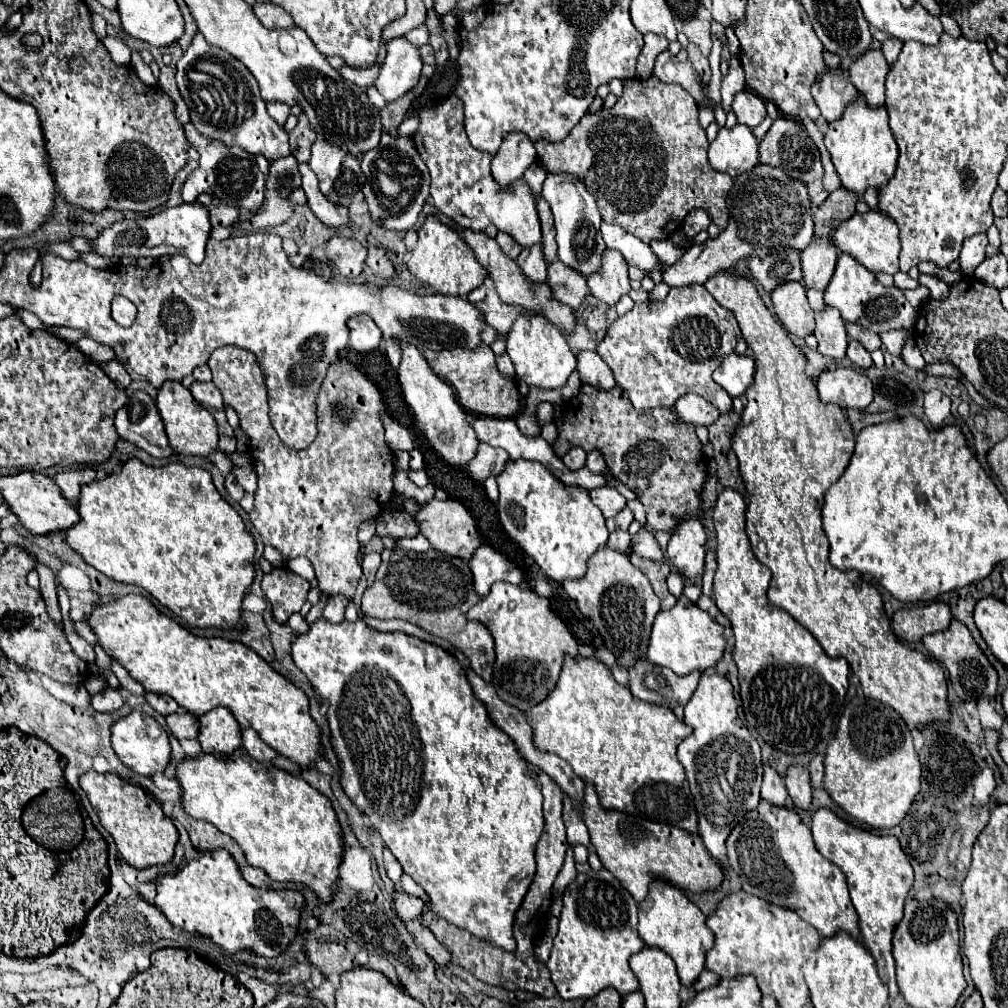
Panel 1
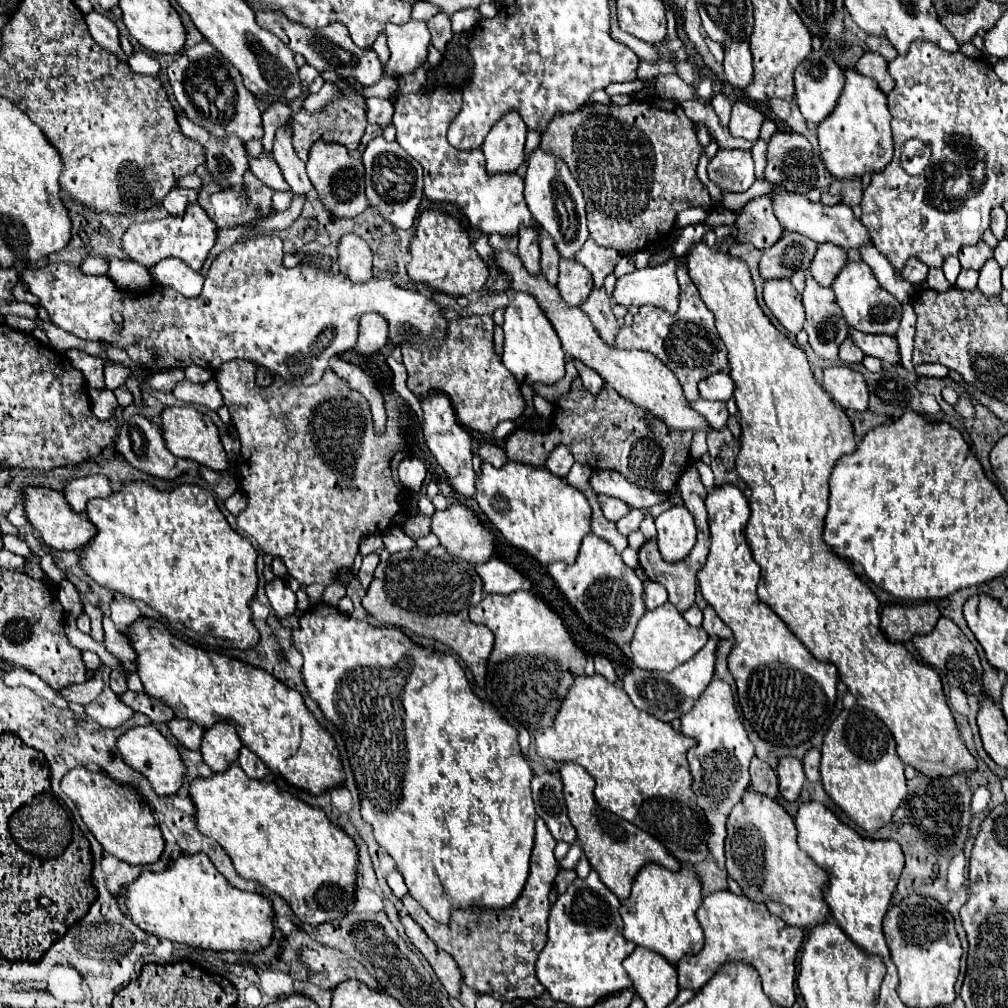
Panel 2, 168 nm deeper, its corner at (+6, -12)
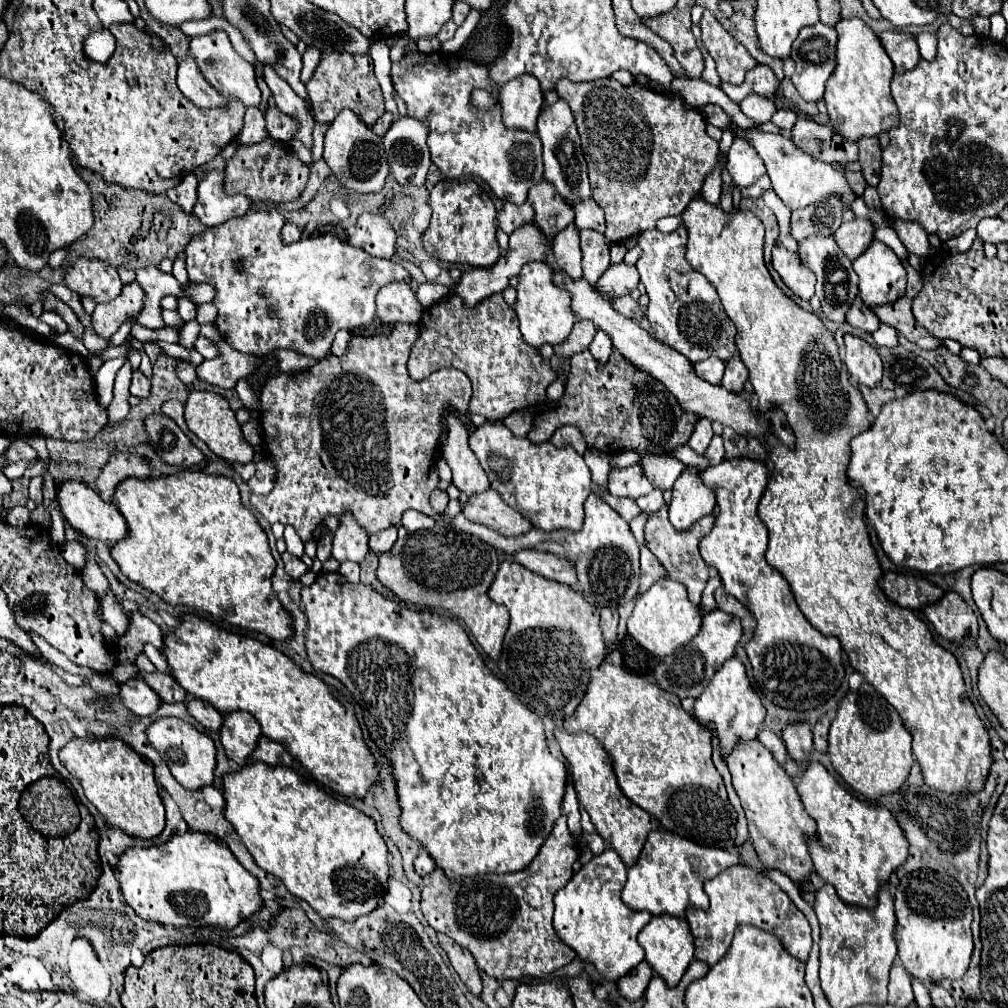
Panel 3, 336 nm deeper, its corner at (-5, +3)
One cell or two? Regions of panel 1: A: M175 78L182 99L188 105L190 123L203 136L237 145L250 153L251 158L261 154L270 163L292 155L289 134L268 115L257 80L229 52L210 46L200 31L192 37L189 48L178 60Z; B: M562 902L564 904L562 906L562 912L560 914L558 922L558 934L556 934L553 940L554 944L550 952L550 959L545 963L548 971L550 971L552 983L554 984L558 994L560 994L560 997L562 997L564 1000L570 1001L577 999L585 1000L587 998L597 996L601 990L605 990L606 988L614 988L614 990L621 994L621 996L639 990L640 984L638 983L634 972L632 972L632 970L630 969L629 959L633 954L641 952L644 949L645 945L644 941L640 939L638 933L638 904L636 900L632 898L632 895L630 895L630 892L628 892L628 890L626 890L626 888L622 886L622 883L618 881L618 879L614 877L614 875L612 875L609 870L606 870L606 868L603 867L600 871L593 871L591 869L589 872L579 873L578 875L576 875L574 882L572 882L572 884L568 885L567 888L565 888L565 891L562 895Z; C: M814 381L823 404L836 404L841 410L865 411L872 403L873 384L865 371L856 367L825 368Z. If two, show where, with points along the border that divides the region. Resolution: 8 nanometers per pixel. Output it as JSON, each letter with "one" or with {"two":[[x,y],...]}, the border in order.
{"A":"one","B":"one","C":"one"}

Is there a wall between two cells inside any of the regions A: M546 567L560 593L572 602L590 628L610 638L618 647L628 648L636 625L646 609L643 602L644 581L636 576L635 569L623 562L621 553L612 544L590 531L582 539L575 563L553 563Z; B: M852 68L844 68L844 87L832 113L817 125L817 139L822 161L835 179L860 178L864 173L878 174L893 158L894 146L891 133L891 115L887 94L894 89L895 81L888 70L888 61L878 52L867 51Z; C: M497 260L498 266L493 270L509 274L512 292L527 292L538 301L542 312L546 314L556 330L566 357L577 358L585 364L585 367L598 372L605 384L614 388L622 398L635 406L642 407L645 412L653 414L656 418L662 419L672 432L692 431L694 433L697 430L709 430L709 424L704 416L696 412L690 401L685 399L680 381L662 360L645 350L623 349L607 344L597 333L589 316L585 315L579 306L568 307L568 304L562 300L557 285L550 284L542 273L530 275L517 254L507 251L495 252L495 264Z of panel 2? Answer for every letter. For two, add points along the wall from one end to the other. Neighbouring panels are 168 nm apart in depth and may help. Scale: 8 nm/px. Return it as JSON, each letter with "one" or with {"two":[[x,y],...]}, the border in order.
{"A":"one","B":{"two":[[854,66],[857,71],[871,77],[886,94]]},"C":"one"}

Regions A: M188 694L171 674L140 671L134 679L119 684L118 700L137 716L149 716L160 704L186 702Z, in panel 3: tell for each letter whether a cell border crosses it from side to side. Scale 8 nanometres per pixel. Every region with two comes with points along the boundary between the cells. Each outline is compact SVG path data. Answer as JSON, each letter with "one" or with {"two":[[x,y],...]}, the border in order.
{"A":{"two":[[137,676],[159,697],[162,703]]}}

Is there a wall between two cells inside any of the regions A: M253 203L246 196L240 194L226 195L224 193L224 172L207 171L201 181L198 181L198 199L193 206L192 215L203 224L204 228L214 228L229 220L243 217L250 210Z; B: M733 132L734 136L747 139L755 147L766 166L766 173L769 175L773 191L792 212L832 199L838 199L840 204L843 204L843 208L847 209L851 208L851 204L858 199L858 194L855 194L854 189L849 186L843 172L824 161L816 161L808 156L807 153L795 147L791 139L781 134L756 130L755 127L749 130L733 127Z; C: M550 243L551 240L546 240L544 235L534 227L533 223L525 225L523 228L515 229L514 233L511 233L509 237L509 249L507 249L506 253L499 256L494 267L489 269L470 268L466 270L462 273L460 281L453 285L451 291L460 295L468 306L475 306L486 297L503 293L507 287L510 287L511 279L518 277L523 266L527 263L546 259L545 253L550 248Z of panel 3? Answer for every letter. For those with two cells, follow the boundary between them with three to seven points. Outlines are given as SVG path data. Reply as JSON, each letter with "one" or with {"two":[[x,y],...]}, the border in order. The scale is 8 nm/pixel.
{"A":"one","B":"one","C":"one"}

